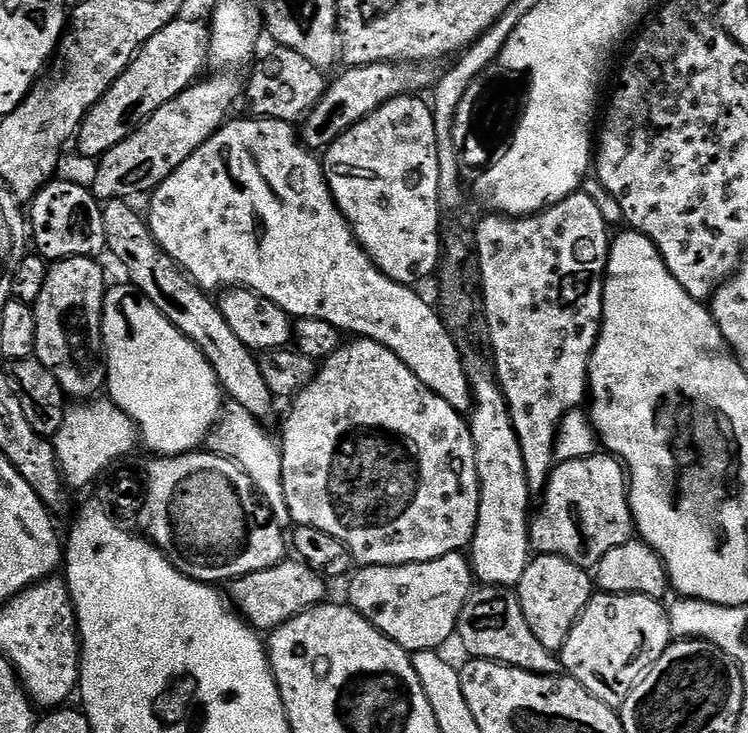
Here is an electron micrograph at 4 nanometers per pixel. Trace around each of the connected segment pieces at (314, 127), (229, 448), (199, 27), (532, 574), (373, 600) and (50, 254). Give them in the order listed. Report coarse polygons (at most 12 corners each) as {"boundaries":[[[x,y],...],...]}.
{"boundaries":[[[423,64],[345,67],[303,117],[327,150],[386,102],[434,84]],[[229,403],[206,441],[256,483],[281,526],[292,524],[280,444]],[[171,20],[88,111],[92,162],[201,79],[210,28]],[[536,554],[514,591],[534,638],[559,653],[594,580]],[[464,552],[361,567],[347,603],[408,653],[443,649],[474,591]],[[53,179],[30,202],[35,255],[108,247],[91,187]]]}

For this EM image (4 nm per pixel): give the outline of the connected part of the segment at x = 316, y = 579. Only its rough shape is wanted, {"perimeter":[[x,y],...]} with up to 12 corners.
{"perimeter":[[295,558],[231,581],[257,632],[325,603],[324,577]]}

